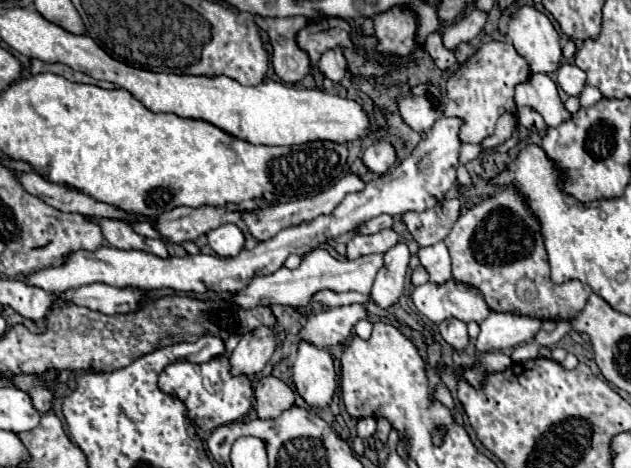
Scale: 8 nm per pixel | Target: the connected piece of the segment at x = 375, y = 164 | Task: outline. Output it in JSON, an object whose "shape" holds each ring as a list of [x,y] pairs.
{"shape":[[[379,139],[373,145],[369,145],[363,153],[363,163],[369,167],[369,171],[373,173],[387,173],[397,161],[397,153],[395,147],[389,139]]]}

